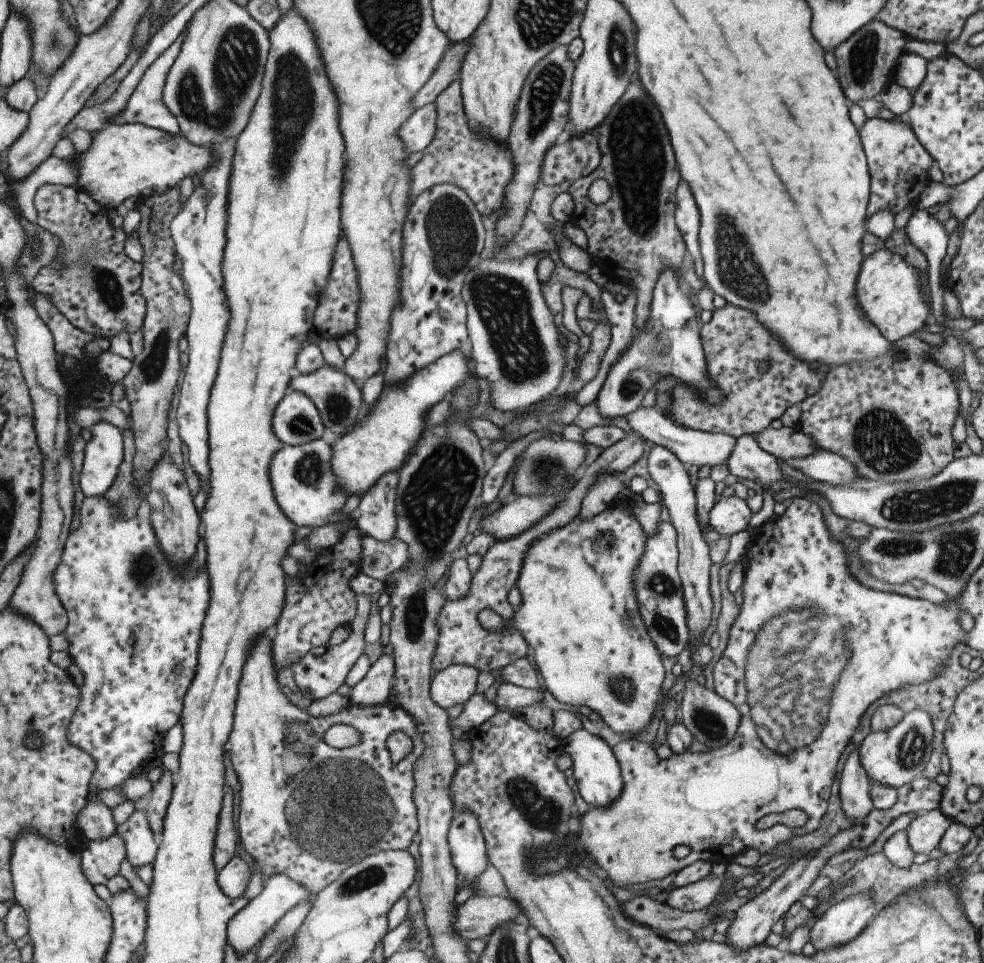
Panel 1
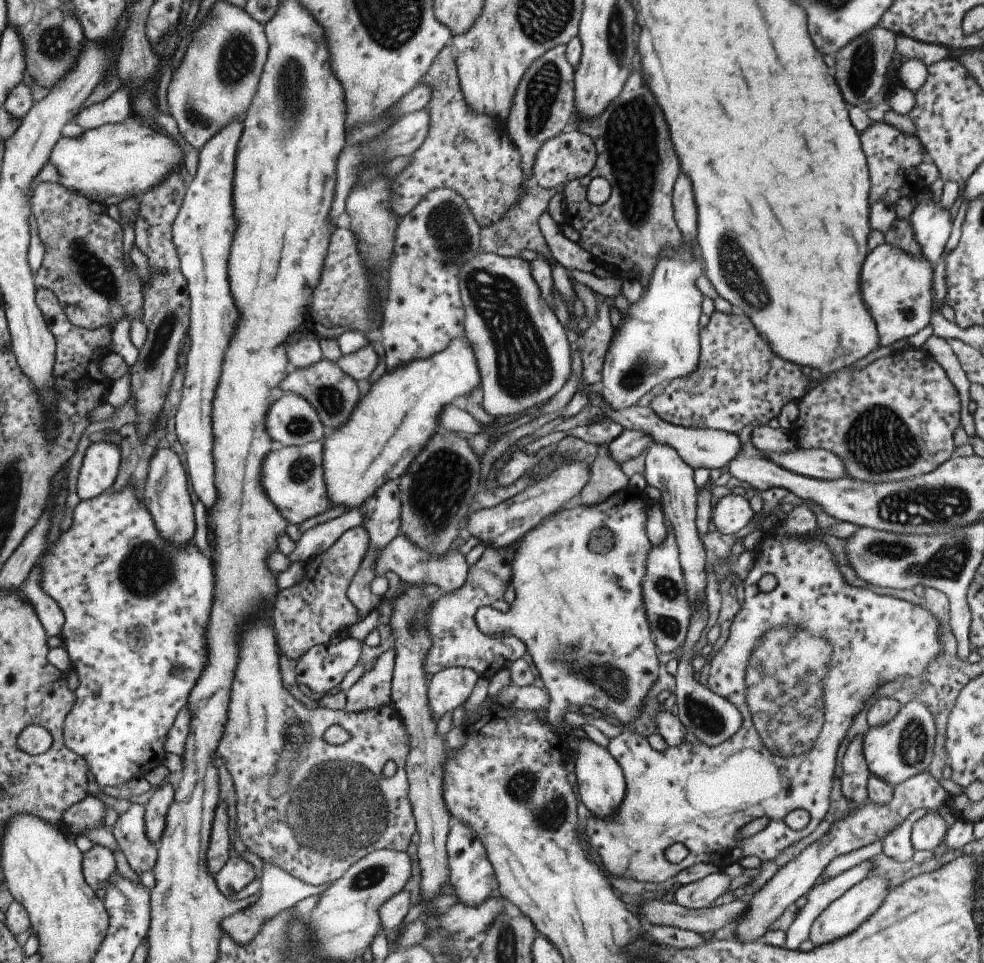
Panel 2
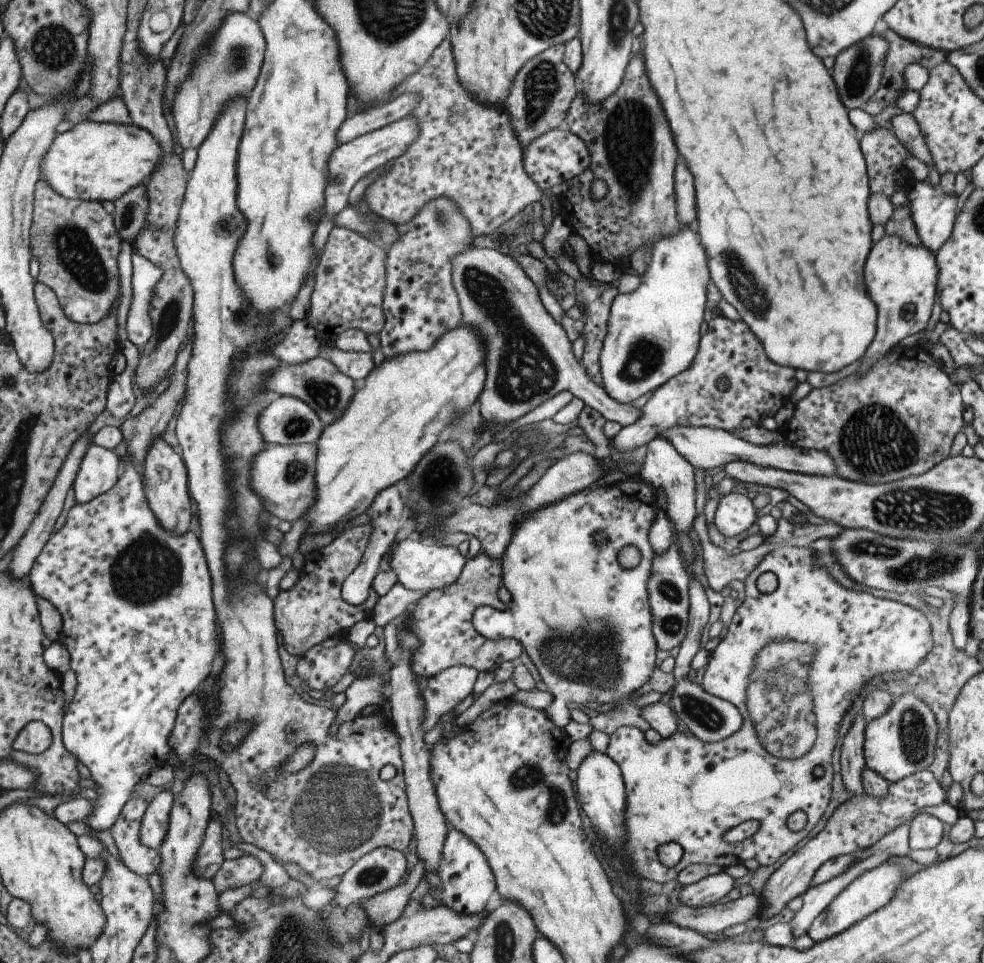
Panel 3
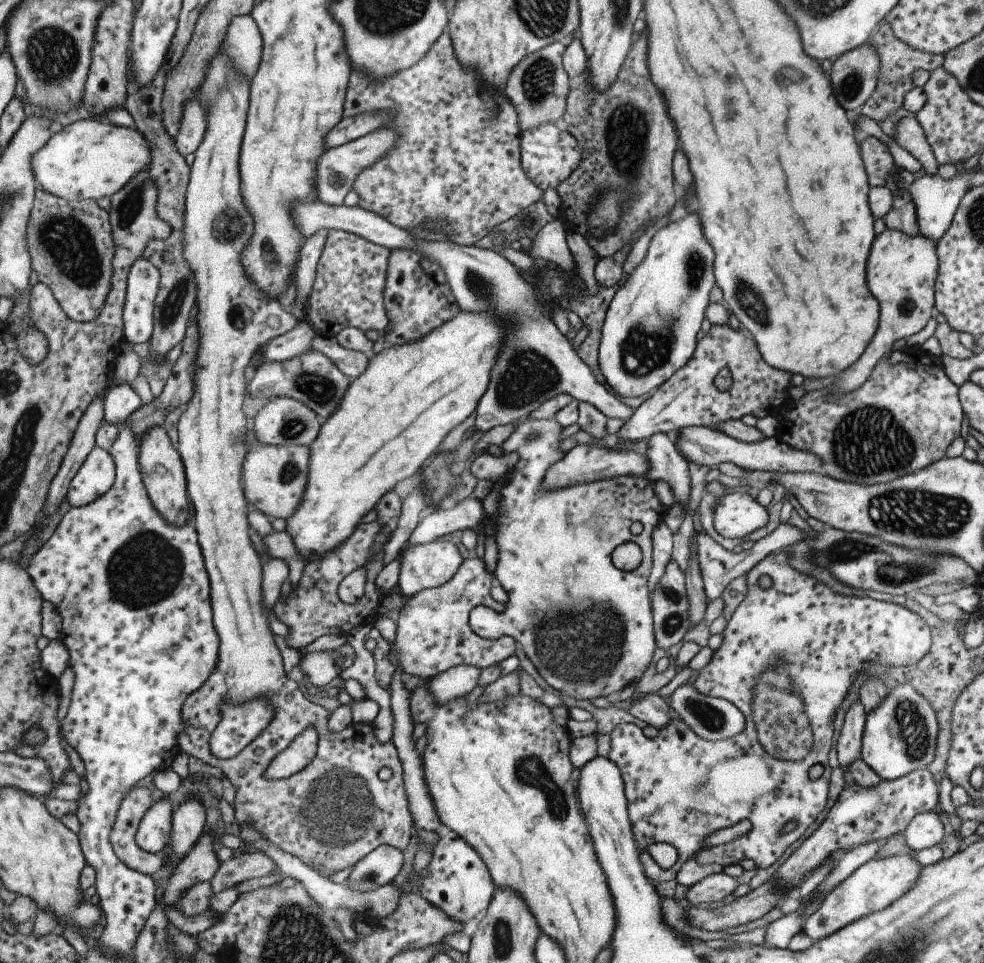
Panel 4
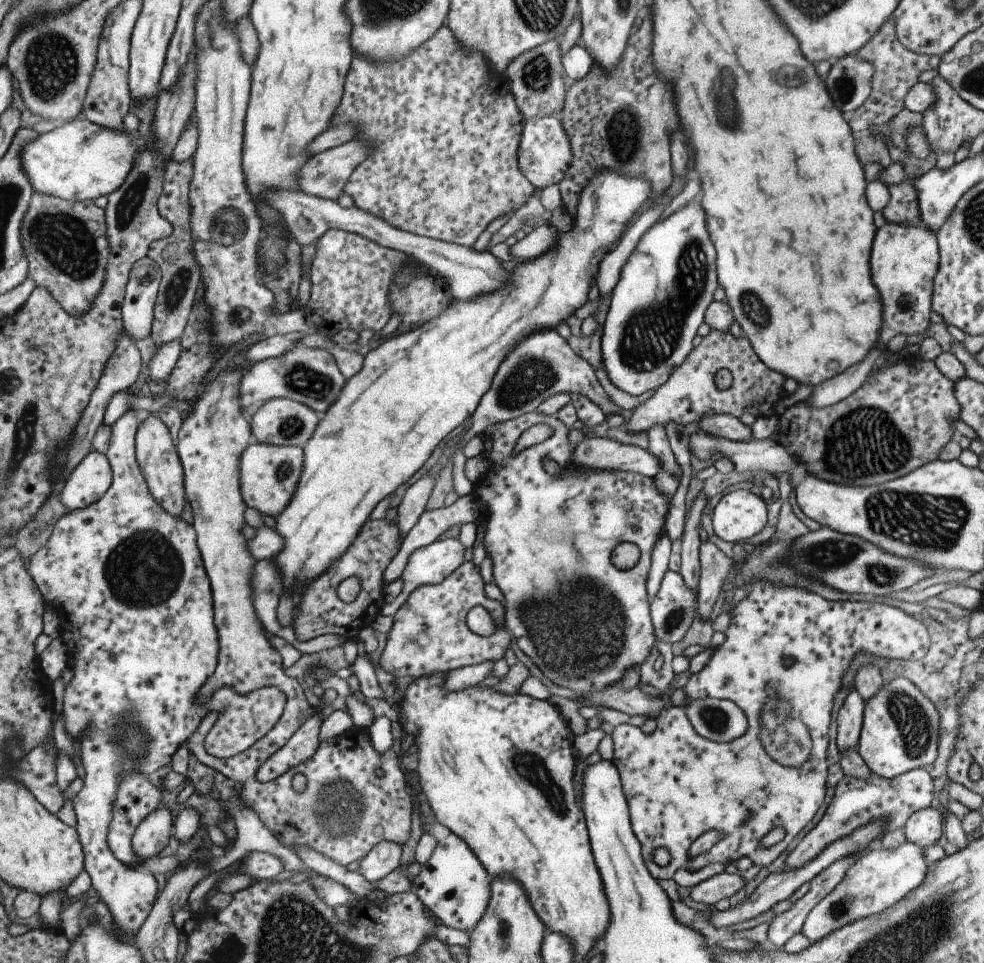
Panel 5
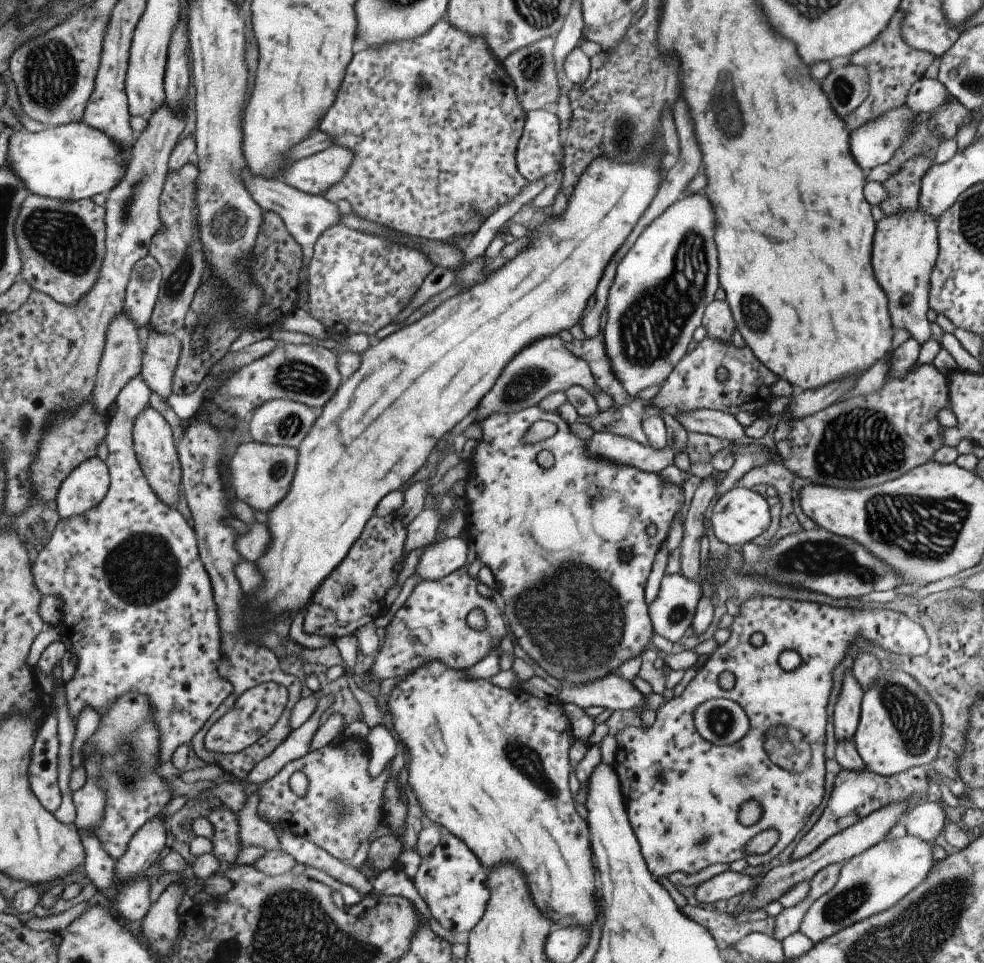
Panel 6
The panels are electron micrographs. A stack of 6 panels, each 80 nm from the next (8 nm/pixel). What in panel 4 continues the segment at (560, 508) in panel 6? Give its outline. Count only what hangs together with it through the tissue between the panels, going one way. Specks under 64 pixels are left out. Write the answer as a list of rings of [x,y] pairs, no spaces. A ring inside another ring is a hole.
[[[523,417],[517,422],[507,439],[499,446],[502,455],[507,455],[509,452],[517,452],[519,454],[517,462],[509,472],[510,477],[506,479],[506,483],[499,491],[497,512],[494,514],[495,518],[492,518],[493,528],[495,528],[493,530],[493,540],[495,540],[495,546],[497,546],[497,561],[495,571],[493,572],[494,582],[500,585],[505,593],[507,593],[507,603],[504,604],[504,610],[501,613],[493,612],[490,608],[482,605],[476,606],[471,609],[467,622],[470,630],[480,638],[495,639],[501,636],[513,638],[514,642],[521,645],[521,650],[525,653],[529,661],[531,661],[535,669],[537,669],[541,678],[553,690],[565,696],[571,696],[571,698],[592,701],[592,699],[598,697],[606,697],[612,692],[619,692],[619,690],[625,688],[628,684],[639,681],[639,678],[645,672],[645,668],[651,662],[653,650],[656,648],[652,630],[650,592],[647,588],[647,578],[649,577],[652,554],[651,532],[653,532],[653,528],[661,521],[665,510],[661,507],[659,498],[655,495],[653,482],[644,476],[615,476],[612,478],[593,480],[593,482],[583,482],[583,484],[573,484],[573,486],[563,486],[563,488],[557,488],[557,490],[545,490],[541,484],[543,484],[546,469],[549,465],[559,462],[565,454],[559,448],[559,444],[561,443],[559,435],[562,430],[563,427],[557,424],[553,418],[533,420]],[[633,522],[639,522],[642,526],[641,532],[635,534],[635,536],[629,531],[629,527]],[[625,542],[637,544],[641,550],[642,558],[637,568],[631,571],[621,572],[613,567],[610,554],[613,548],[616,548],[619,543]]]

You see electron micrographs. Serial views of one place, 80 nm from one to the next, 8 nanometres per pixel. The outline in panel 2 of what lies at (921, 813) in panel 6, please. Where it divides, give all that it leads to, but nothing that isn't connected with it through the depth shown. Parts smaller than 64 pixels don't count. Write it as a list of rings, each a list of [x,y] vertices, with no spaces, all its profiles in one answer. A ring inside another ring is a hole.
[[[931,811],[919,818],[910,831],[910,844],[913,851],[933,850],[942,841],[947,826],[936,811]]]

